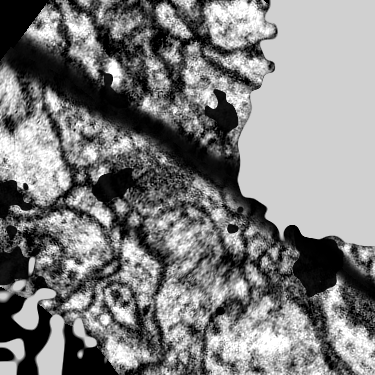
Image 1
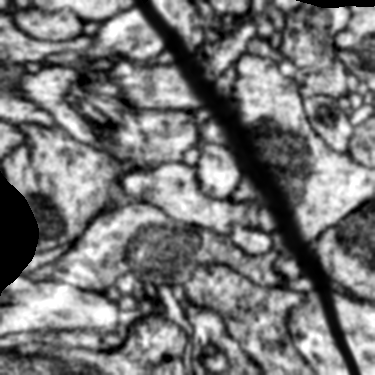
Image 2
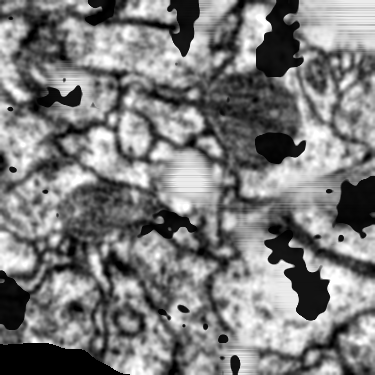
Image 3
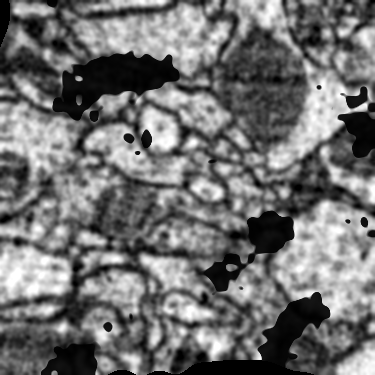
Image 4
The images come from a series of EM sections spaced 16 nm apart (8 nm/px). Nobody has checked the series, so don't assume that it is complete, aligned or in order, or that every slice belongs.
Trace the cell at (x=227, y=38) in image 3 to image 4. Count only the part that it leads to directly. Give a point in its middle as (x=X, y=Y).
(x=212, y=6)

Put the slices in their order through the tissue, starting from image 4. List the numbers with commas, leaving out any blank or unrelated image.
4, 1, 2, 3

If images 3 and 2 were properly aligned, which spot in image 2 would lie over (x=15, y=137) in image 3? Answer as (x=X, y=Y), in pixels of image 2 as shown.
(x=75, y=183)

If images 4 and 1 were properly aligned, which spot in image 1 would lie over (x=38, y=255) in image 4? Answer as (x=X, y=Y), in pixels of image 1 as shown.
(x=55, y=154)

